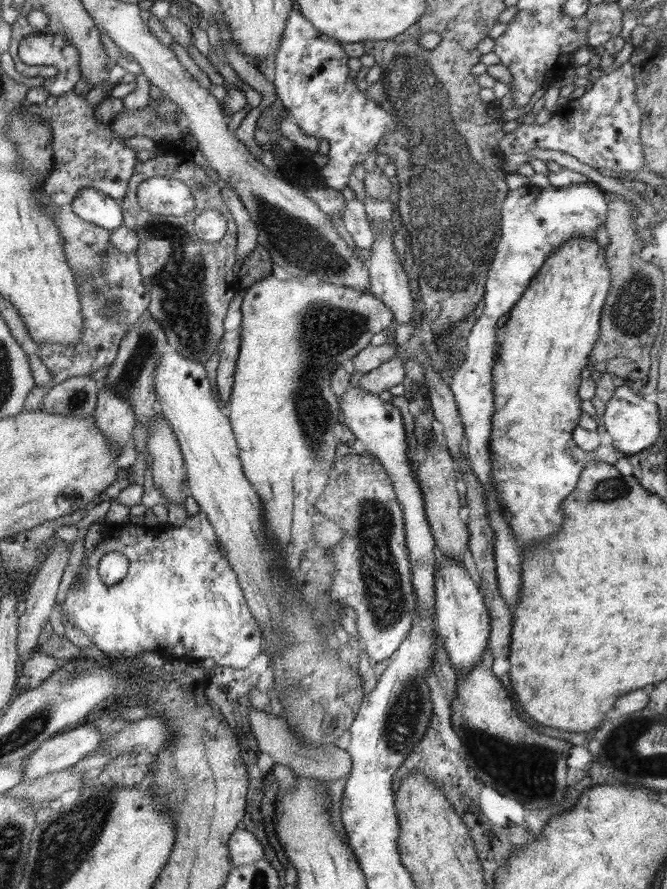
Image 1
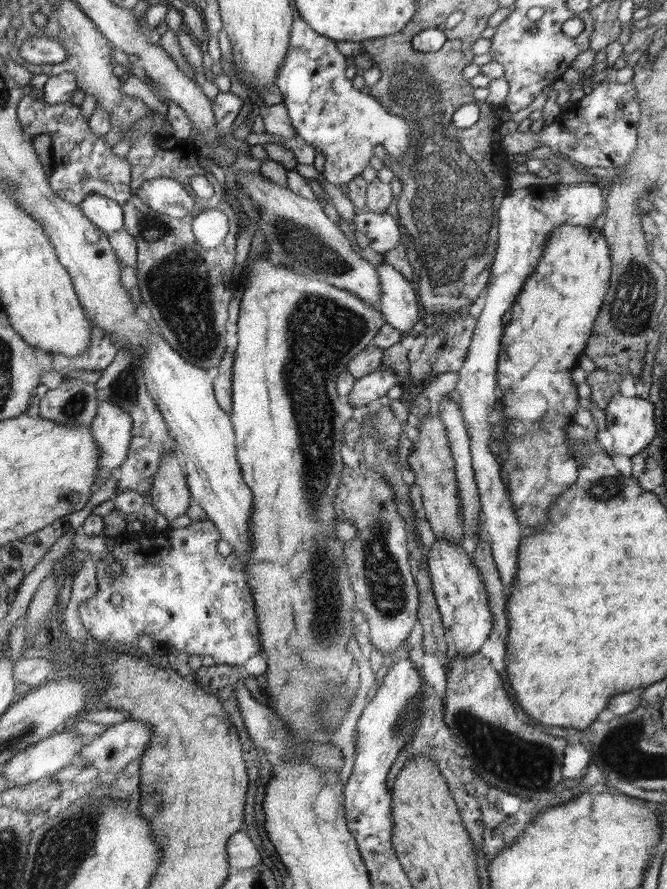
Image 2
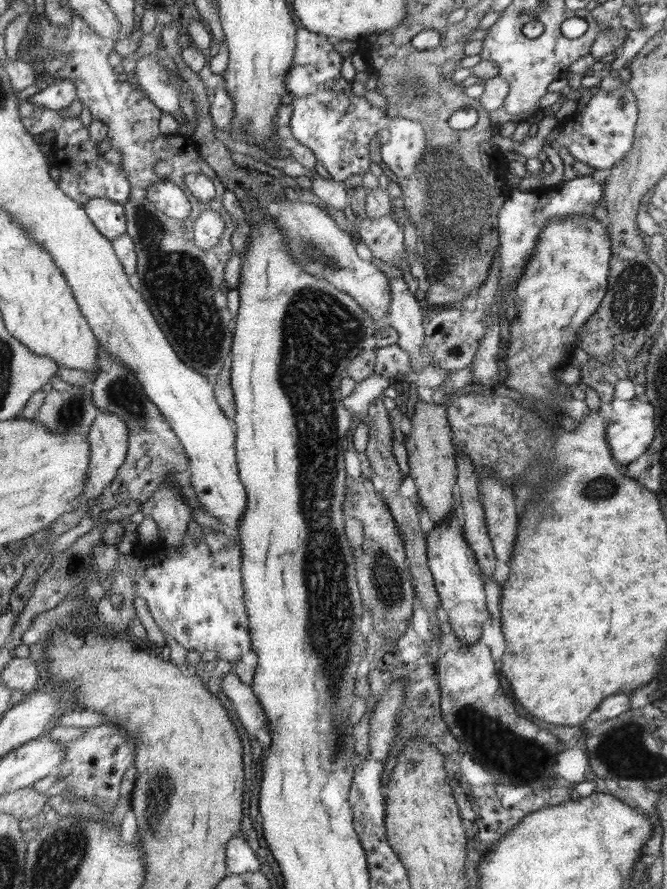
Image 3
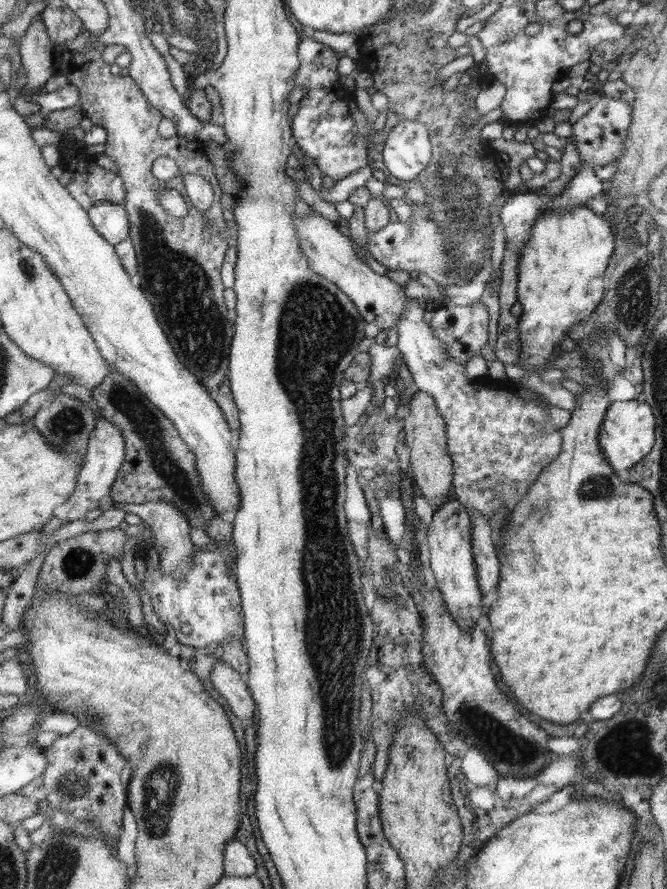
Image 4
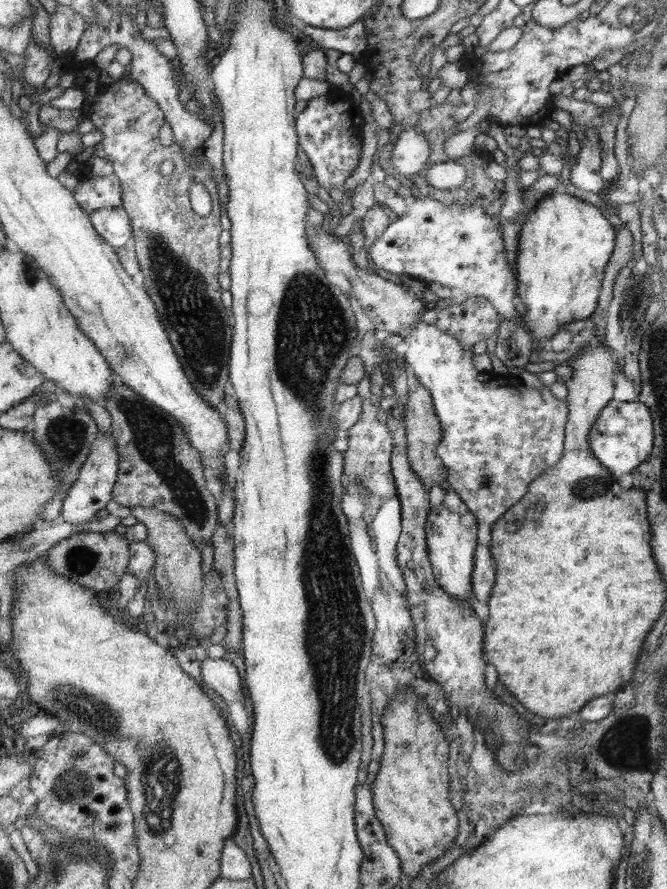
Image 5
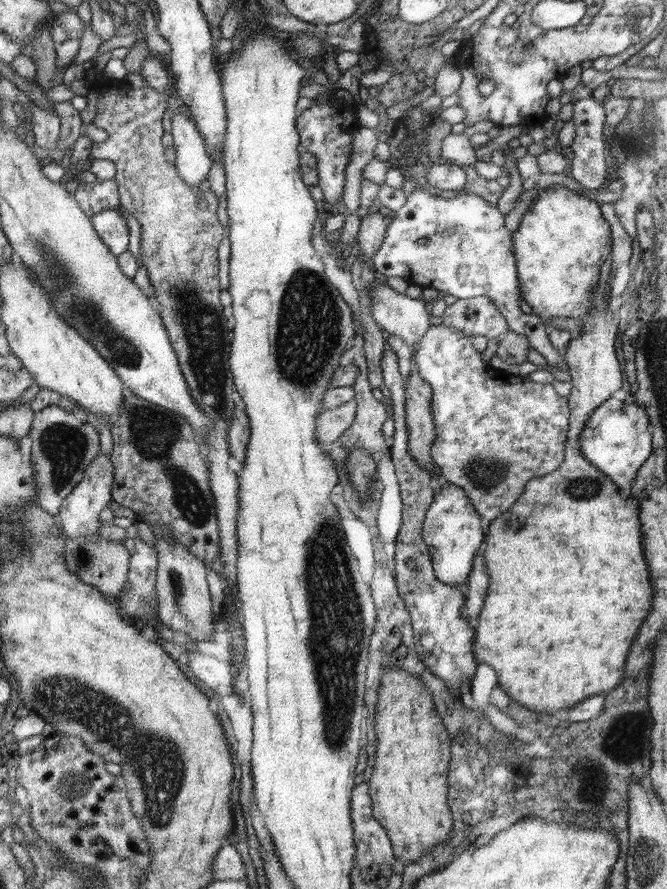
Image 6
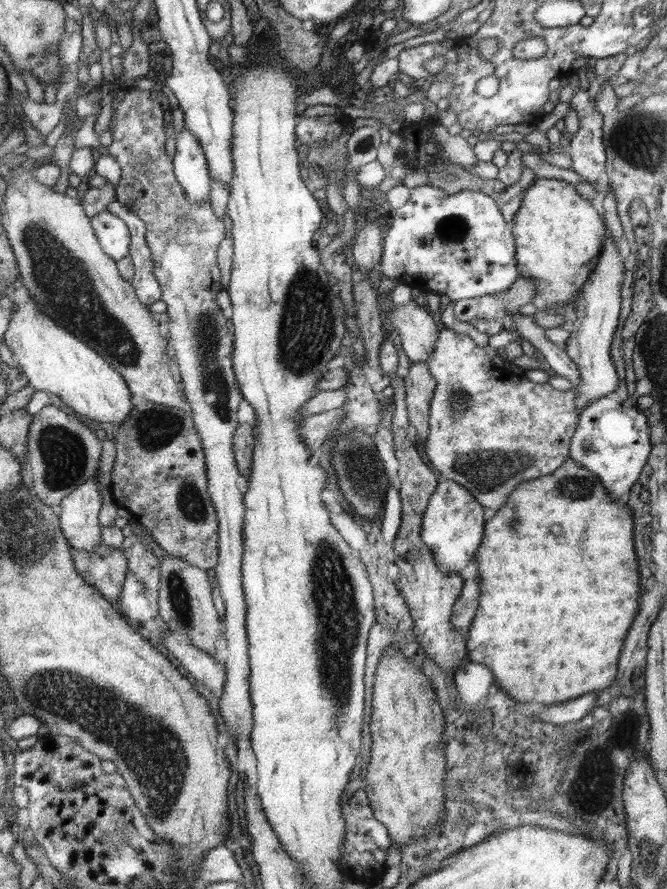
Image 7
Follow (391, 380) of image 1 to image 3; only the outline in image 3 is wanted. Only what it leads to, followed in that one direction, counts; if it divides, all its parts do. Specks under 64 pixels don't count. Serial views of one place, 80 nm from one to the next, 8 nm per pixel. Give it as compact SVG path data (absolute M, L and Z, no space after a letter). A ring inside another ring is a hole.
M374 373L372 376L367 376L364 380L357 382L354 392L350 396L343 397L343 403L356 418L359 416L359 412L366 410L388 386L391 386L390 378L384 378Z

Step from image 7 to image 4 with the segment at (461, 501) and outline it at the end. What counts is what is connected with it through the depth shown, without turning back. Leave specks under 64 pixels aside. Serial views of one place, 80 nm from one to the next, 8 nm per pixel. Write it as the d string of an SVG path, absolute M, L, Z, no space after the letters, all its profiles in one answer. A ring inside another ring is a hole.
M454 496L433 512L432 522L426 529L426 544L430 551L430 568L436 578L445 607L452 613L458 628L468 629L476 626L482 616L479 607L484 598L477 583L473 561L472 519L465 506Z

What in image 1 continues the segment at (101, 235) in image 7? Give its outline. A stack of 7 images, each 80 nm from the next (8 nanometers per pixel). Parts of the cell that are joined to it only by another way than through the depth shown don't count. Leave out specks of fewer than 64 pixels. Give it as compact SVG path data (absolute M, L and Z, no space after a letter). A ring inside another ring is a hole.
M84 189L70 204L76 214L91 224L108 231L123 227L123 210L120 201L113 200L98 189Z

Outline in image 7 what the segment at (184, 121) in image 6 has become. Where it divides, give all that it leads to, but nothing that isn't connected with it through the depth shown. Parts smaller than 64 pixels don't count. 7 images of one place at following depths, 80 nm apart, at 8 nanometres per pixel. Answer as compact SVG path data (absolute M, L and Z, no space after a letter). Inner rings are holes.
M185 125L182 132L176 135L175 140L175 174L179 184L186 190L191 204L208 201L211 168L203 146L194 133L185 128Z

